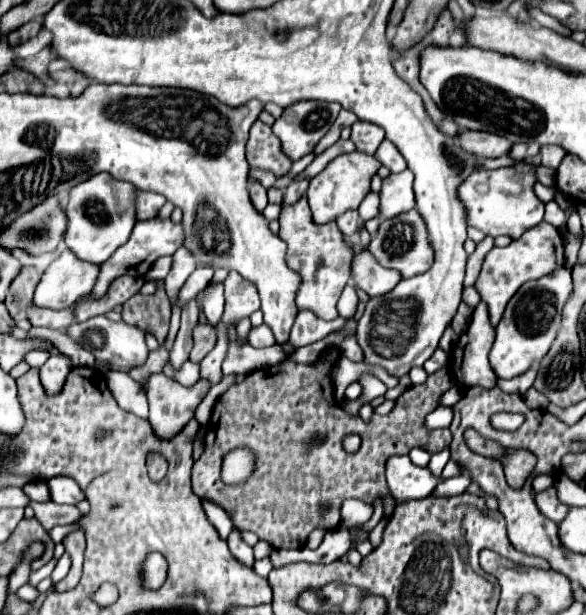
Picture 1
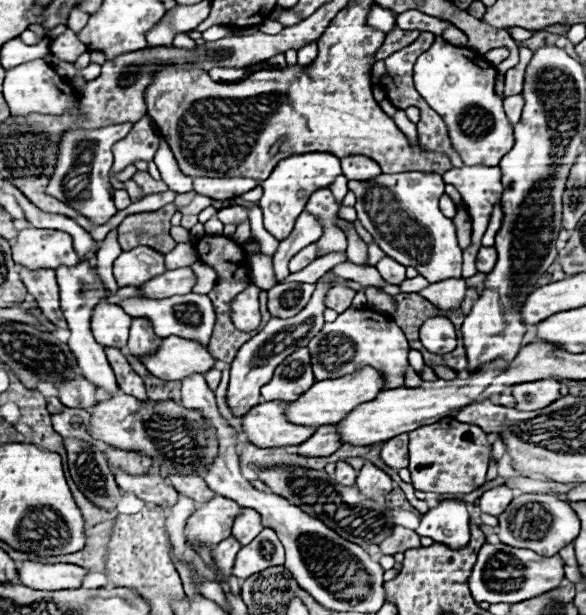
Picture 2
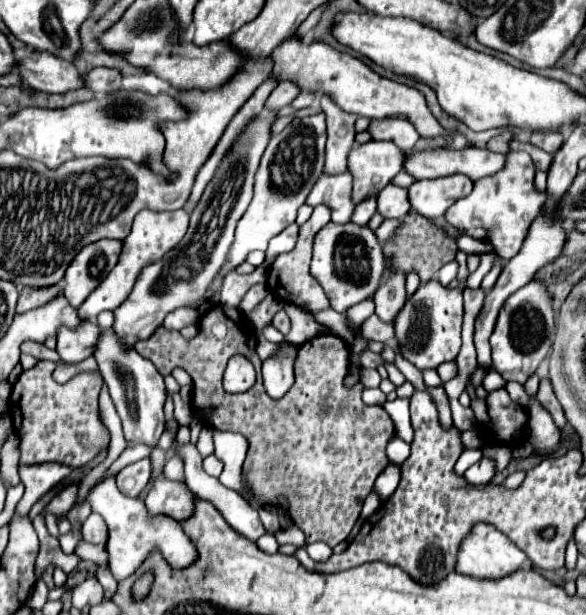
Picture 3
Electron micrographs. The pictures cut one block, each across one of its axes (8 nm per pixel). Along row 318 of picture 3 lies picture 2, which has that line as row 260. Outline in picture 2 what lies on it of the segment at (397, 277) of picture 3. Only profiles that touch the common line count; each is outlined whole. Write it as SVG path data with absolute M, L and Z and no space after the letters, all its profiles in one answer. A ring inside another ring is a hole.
M382 258L378 264L376 264L376 268L378 268L378 272L382 274L382 278L388 282L388 284L396 284L396 286L400 286L404 280L406 280L406 266L402 266L402 264L398 264L396 260L392 260L392 258Z

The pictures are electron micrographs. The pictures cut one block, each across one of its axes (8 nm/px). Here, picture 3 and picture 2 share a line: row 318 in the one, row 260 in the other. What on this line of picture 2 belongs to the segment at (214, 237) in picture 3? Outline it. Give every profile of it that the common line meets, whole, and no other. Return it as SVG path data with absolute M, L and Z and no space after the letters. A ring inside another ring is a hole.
M147 246L122 252L114 262L114 278L120 288L144 284L146 280L164 272L164 255Z

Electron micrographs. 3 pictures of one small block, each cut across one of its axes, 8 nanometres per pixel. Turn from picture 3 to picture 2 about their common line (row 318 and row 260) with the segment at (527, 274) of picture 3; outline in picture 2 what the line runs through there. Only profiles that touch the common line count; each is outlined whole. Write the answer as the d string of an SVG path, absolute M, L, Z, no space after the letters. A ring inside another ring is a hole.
M480 248L478 258L476 258L476 268L478 268L478 272L488 274L488 272L492 272L494 264L496 264L496 250L494 250L494 248Z

